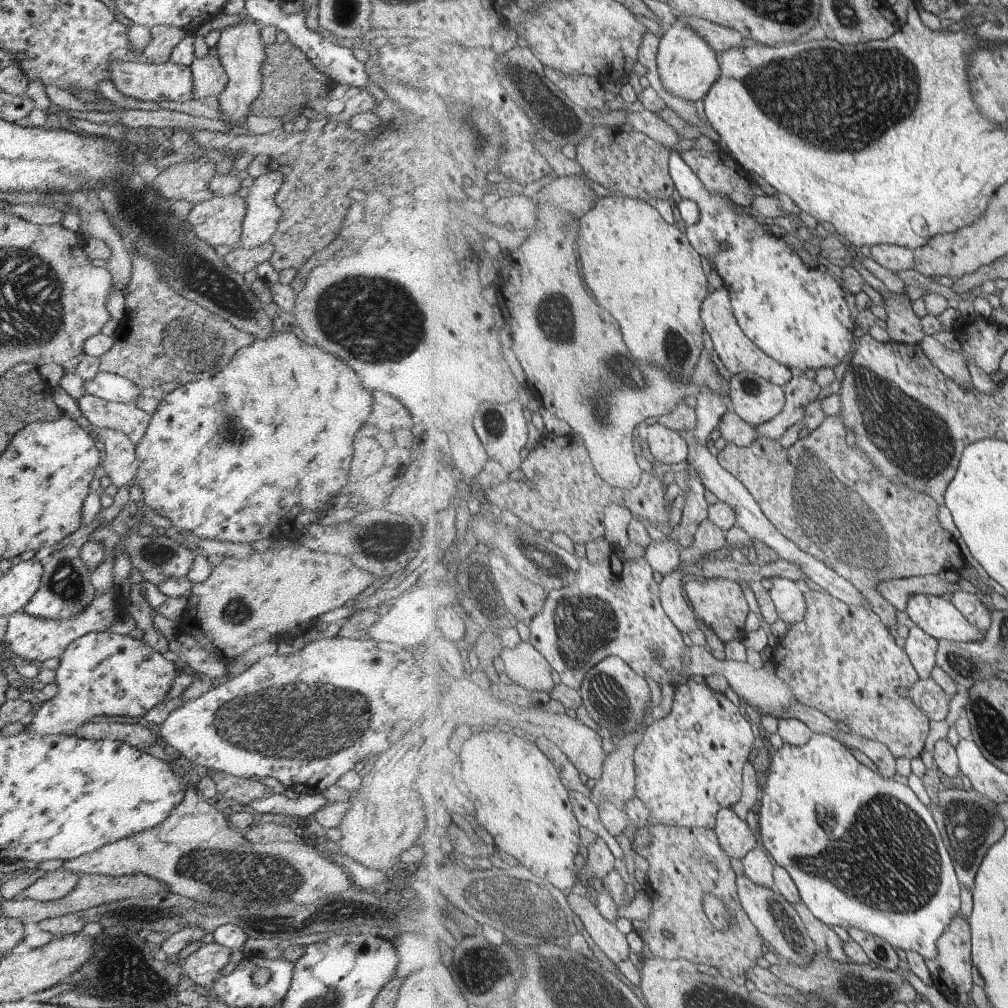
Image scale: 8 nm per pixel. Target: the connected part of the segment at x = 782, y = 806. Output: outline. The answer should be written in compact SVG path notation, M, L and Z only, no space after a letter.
M814 734L812 740L803 746L795 746L784 743L782 748L775 750L772 765L768 772L766 786L760 793L759 808L760 834L766 850L781 865L797 883L805 903L819 920L832 926L842 926L845 929L857 927L861 930L889 941L897 950L909 950L917 952L924 960L936 959L938 957L938 942L943 936L951 920L961 910L961 887L953 857L941 836L933 812L919 800L919 796L906 784L897 782L894 777L883 778L881 773L871 770L865 766L852 753L849 747L835 740L832 736Z

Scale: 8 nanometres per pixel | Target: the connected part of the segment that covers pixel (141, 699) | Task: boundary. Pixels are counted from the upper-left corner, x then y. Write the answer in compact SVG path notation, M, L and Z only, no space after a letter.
M109 631L84 634L63 649L53 680L57 694L37 710L26 731L72 735L98 716L142 718L166 700L171 684L180 673L170 655L163 657L142 639Z

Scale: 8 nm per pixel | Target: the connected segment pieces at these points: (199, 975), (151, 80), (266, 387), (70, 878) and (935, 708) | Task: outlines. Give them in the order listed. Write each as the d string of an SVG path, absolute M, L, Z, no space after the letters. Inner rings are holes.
M214 942L201 945L182 962L182 974L189 977L194 985L200 985L209 991L212 983L220 978L223 967L230 962L231 953L229 948Z
M145 60L129 61L126 63L112 63L108 67L110 80L116 90L123 96L130 96L135 100L145 101L175 101L185 102L191 99L192 72L189 67L173 64L170 60L166 63L156 65L148 64Z
M285 332L272 334L266 339L255 339L248 347L239 349L222 367L213 378L206 381L190 381L159 400L143 436L134 447L137 483L141 488L142 501L153 512L170 520L173 527L191 532L200 540L209 538L209 540L251 544L257 540L271 538L273 532L281 532L281 530L291 532L291 528L293 530L297 528L294 538L298 539L305 526L320 523L321 516L327 510L327 502L331 508L331 498L343 488L343 484L347 484L347 474L349 474L349 464L351 464L351 454L353 454L351 446L355 440L355 432L359 430L357 436L363 433L364 423L373 404L371 394L361 386L359 377L349 366L339 362L335 356L321 352L319 348L309 346L297 340L293 334L285 334ZM233 420L243 430L243 440L237 444L233 442Z
M62 869L42 873L27 889L17 894L17 898L46 902L62 899L76 886L76 876Z
M933 678L921 679L913 689L909 690L909 695L921 707L930 720L944 721L949 714L951 706L951 696Z

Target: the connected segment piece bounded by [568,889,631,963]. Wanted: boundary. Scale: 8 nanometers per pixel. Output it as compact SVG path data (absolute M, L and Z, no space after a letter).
M583 890L570 891L568 899L583 928L586 929L598 948L616 963L627 960L631 954L631 948L629 948L626 934L620 932L615 923L611 924L601 916L597 905L591 902L589 896L584 895Z

